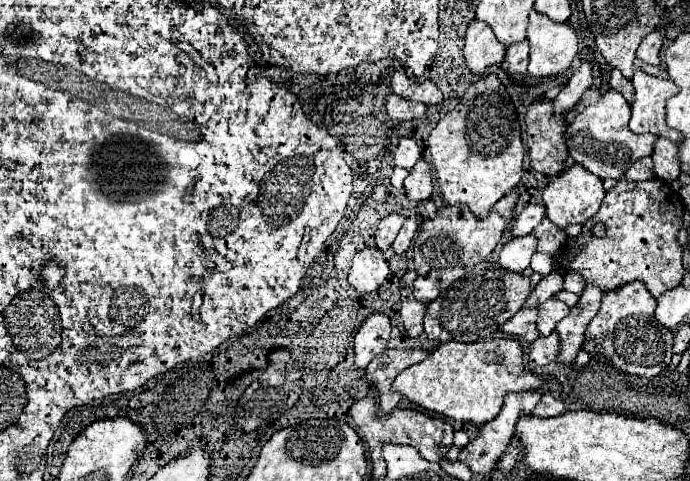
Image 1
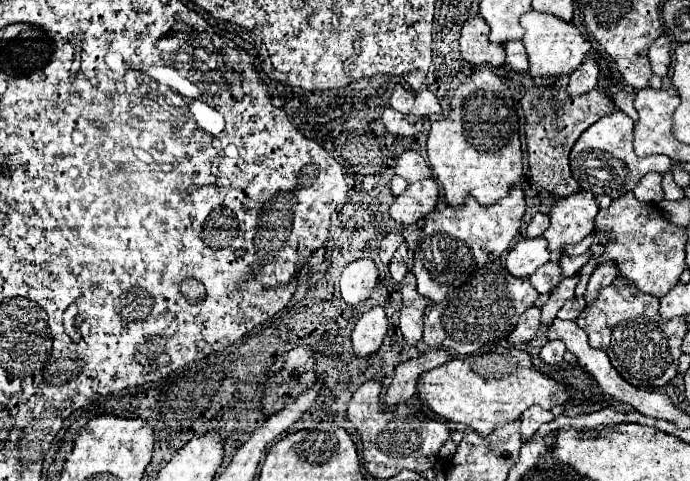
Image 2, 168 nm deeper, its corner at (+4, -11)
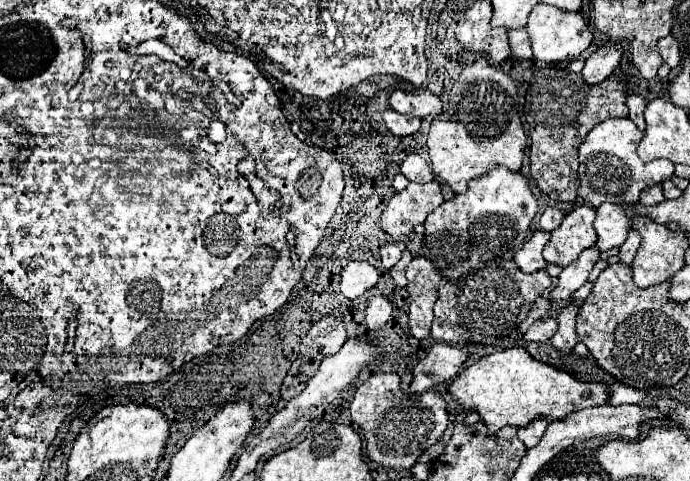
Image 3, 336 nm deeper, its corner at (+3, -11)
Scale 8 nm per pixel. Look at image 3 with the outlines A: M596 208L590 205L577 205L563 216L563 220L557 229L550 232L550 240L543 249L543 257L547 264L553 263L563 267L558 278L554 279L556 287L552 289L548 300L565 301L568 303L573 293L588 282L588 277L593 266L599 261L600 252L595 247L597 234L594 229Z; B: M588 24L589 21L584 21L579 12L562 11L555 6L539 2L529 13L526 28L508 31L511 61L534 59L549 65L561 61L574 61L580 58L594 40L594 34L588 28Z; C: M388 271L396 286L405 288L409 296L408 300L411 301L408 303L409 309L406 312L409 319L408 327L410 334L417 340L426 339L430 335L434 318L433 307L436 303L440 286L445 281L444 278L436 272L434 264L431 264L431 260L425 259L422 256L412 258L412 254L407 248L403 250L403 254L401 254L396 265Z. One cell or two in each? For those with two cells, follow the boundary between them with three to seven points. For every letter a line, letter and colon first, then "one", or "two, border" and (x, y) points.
A: two, border (594, 246), (586, 248), (564, 268)
B: two, border (526, 28), (529, 43), (533, 58)
C: two, border (412, 258), (405, 269), (405, 287)

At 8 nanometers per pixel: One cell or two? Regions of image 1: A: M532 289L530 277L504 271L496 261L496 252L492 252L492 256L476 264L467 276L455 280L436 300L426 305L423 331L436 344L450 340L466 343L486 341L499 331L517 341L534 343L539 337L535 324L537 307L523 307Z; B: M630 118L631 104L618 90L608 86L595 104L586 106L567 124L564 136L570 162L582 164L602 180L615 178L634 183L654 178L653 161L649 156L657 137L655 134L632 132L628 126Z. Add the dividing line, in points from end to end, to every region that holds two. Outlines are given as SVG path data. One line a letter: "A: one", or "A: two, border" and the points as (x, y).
A: two, border (523, 307), (509, 317), (499, 327), (500, 330)
B: two, border (648, 157), (644, 156), (636, 159), (623, 172), (621, 178)

